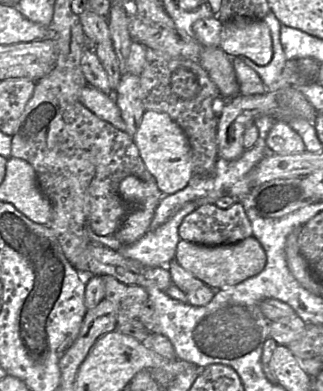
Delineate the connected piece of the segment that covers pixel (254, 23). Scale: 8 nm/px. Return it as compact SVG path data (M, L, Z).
M239 18L224 24L220 48L231 57L245 56L261 66L273 57L272 36L264 20Z

